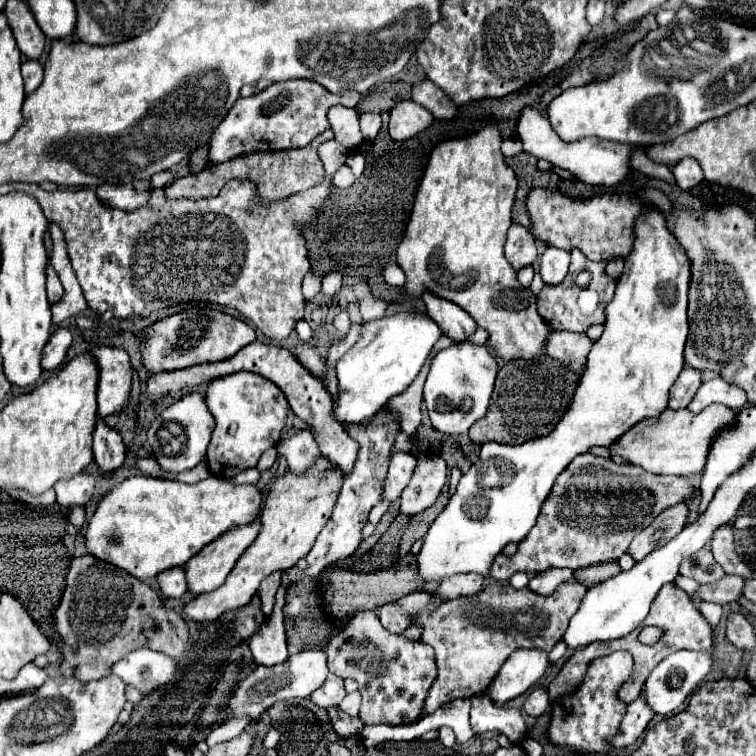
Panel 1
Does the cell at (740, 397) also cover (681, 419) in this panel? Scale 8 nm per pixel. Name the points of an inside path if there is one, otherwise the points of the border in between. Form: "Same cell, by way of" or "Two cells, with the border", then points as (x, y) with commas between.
Two cells, with the border (687, 408), (690, 412), (699, 414), (704, 408), (718, 403), (736, 411)

